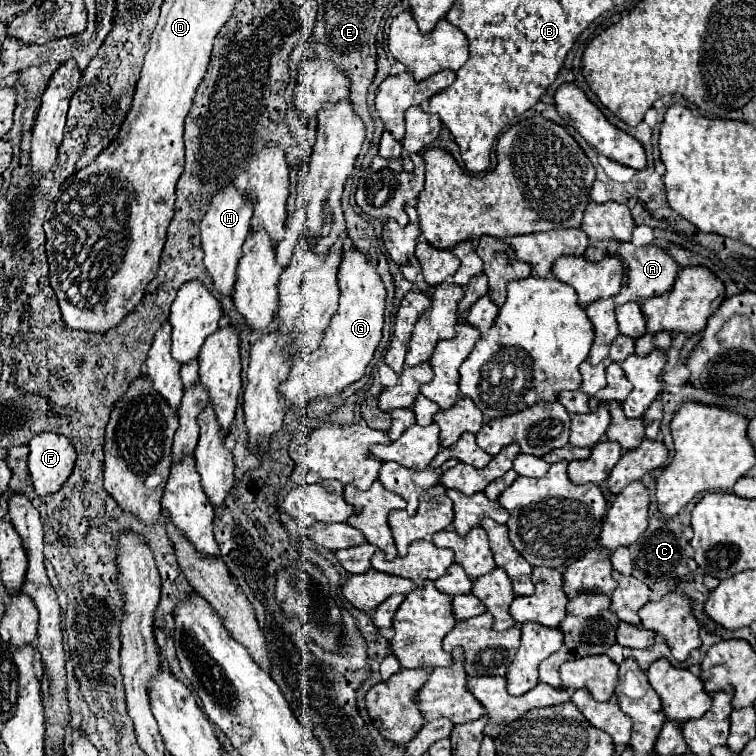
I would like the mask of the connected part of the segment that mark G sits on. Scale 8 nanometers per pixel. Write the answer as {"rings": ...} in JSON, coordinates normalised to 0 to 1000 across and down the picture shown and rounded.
{"rings":[[[466,328],[450,336],[452,347],[447,352],[447,378],[450,378],[450,405],[447,413],[439,418],[437,434],[423,452],[423,458],[392,474],[381,503],[370,511],[370,521],[378,532],[402,537],[405,532],[431,521],[439,524],[458,513],[460,508],[476,503],[487,479],[492,476],[503,450],[505,450],[505,431],[508,431],[508,407],[511,407],[511,378],[487,341]]]}

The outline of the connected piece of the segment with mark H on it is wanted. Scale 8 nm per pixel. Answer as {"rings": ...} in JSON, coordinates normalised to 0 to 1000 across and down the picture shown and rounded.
{"rings":[[[299,246],[294,254],[280,257],[275,280],[265,296],[270,352],[280,365],[283,384],[294,392],[307,392],[312,373],[312,352],[320,339],[320,325],[331,310],[331,288],[333,288],[333,267],[328,267],[328,262],[310,246]]]}

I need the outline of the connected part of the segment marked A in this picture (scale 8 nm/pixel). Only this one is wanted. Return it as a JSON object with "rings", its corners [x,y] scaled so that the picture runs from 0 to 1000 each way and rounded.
{"rings":[[[810,317],[804,323],[804,336],[815,336],[823,341],[828,360],[831,360],[831,373],[825,386],[820,386],[820,392],[815,392],[815,402],[825,402],[831,397],[852,397],[860,392],[873,392],[876,386],[884,386],[892,378],[892,370],[899,360],[899,349],[884,336],[881,328],[868,325],[868,323],[857,323],[857,325],[839,325],[836,320],[817,320]]]}

